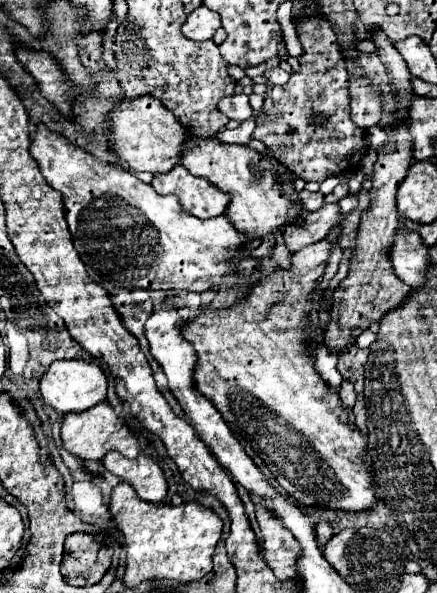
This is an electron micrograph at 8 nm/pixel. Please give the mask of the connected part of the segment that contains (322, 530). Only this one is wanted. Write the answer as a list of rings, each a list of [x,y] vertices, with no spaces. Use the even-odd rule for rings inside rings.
[[[322,521],[322,523],[316,527],[316,539],[318,539],[318,545],[324,547],[324,545],[330,541],[330,537],[332,537],[332,527],[330,527],[330,523]]]

